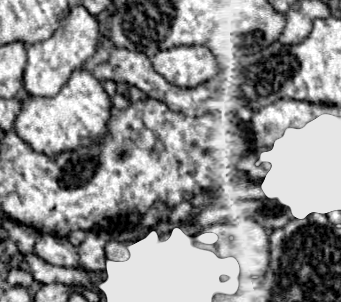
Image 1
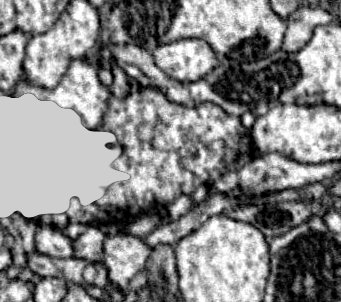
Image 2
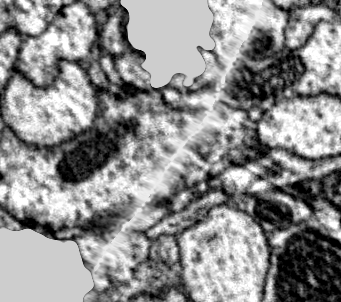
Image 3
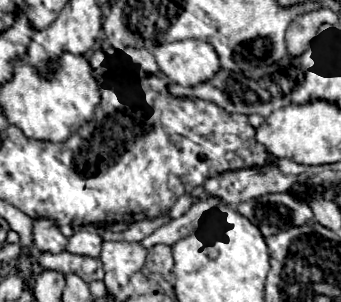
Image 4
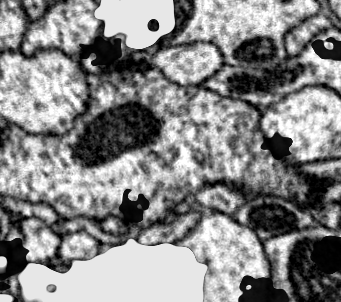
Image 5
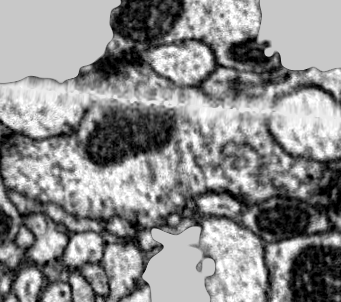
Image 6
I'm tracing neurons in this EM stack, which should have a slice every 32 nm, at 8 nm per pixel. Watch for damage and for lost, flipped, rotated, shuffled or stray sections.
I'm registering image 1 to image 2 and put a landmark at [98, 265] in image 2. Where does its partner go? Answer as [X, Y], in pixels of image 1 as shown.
[98, 272]

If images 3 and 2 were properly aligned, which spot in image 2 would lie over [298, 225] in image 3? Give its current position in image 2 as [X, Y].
[300, 229]

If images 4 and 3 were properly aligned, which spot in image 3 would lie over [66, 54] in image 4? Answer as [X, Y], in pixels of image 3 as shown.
[59, 59]

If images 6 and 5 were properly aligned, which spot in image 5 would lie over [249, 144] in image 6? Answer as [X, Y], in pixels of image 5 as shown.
[243, 140]

